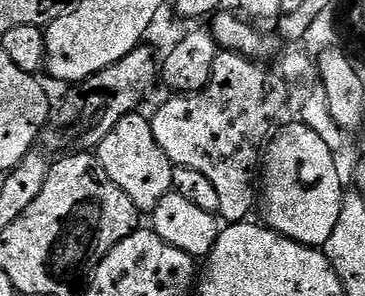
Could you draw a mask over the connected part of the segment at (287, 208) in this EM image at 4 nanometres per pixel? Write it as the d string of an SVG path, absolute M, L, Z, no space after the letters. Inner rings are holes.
M302 121L282 127L261 155L262 222L286 239L322 249L337 226L337 217L341 217L345 194L343 179L335 164L337 155Z

